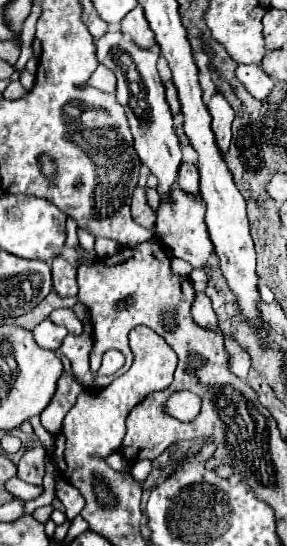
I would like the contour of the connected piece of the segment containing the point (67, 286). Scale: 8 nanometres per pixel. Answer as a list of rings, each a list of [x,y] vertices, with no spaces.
[[[56,256],[52,260],[52,284],[58,296],[76,296],[78,284],[76,284],[76,266],[72,266],[62,256]]]

